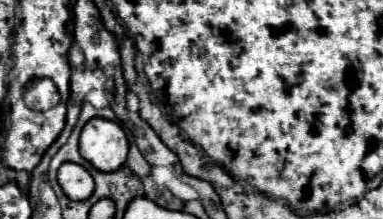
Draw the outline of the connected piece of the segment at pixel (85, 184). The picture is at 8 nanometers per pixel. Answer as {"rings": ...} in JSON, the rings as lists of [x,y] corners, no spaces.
{"rings":[[[64,162],[60,166],[58,184],[70,200],[86,200],[94,190],[94,180],[90,172],[76,162]]]}

